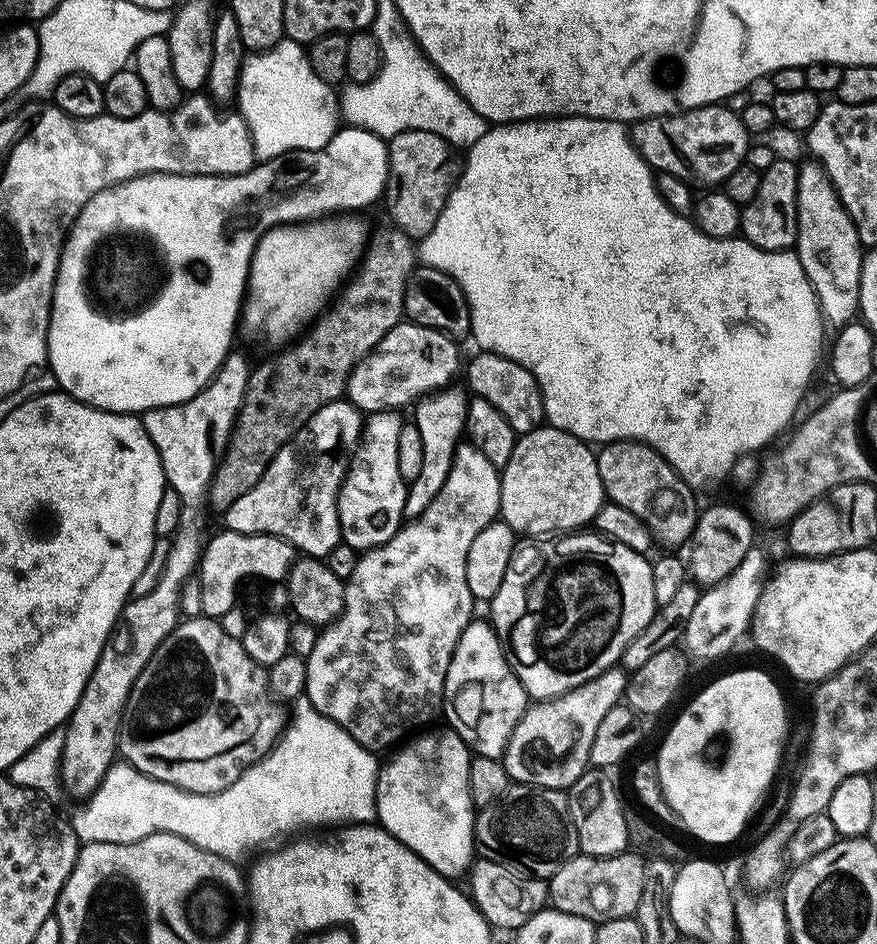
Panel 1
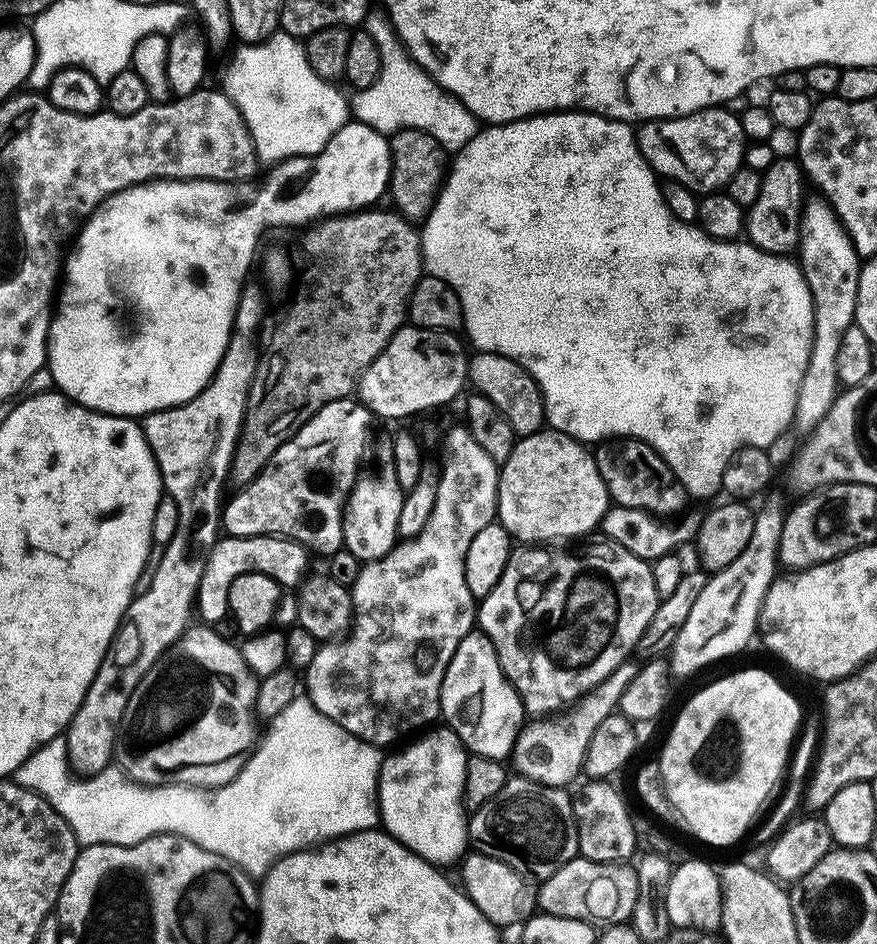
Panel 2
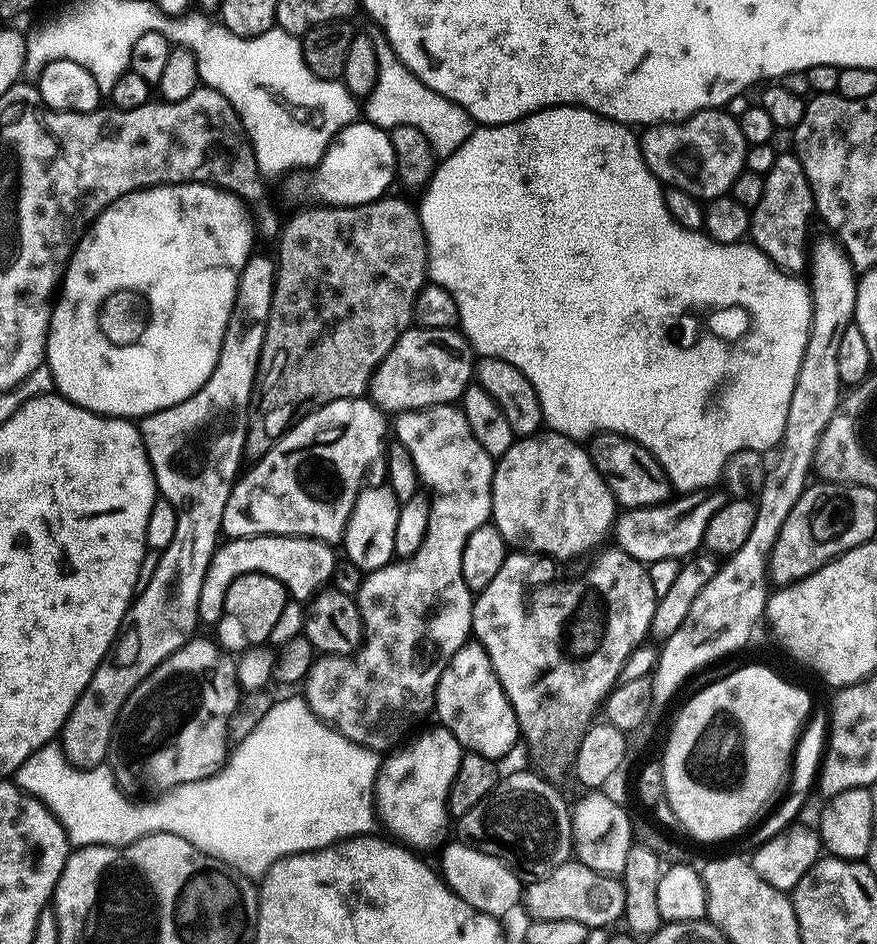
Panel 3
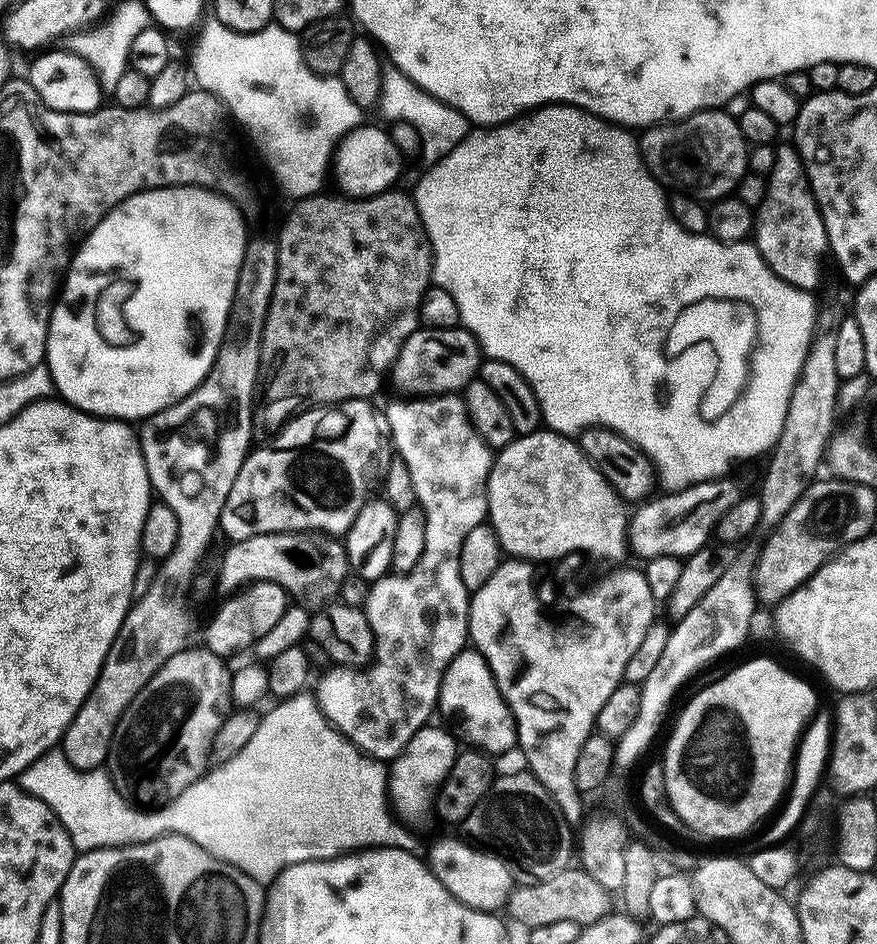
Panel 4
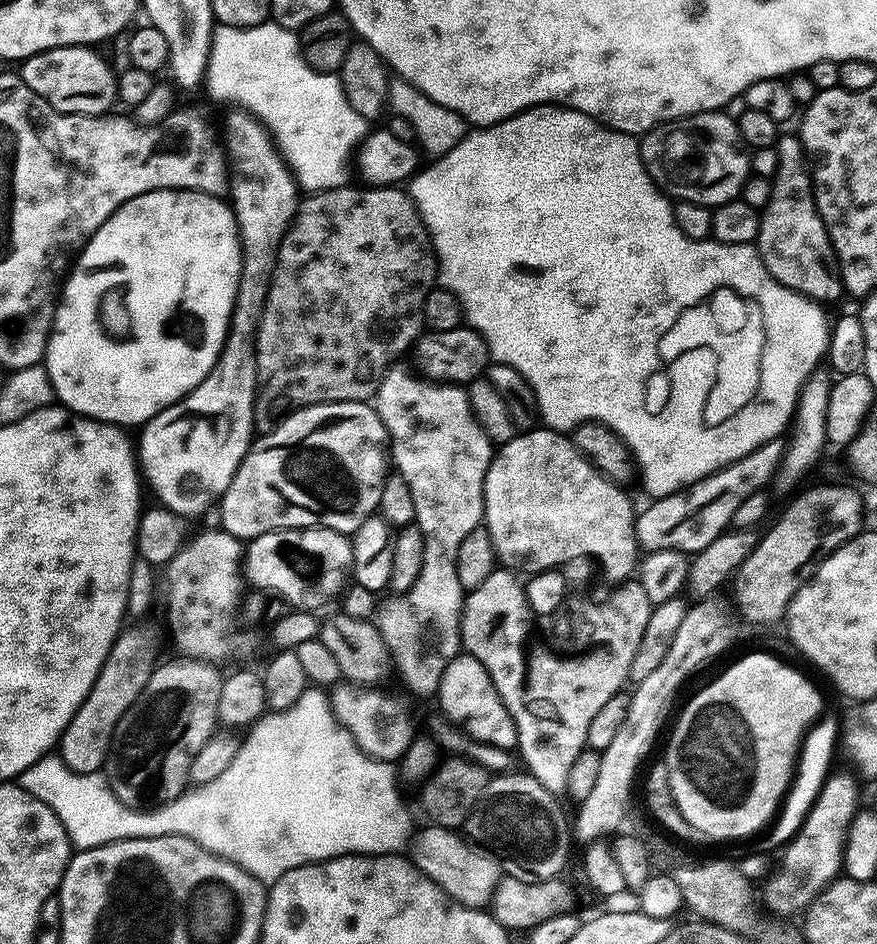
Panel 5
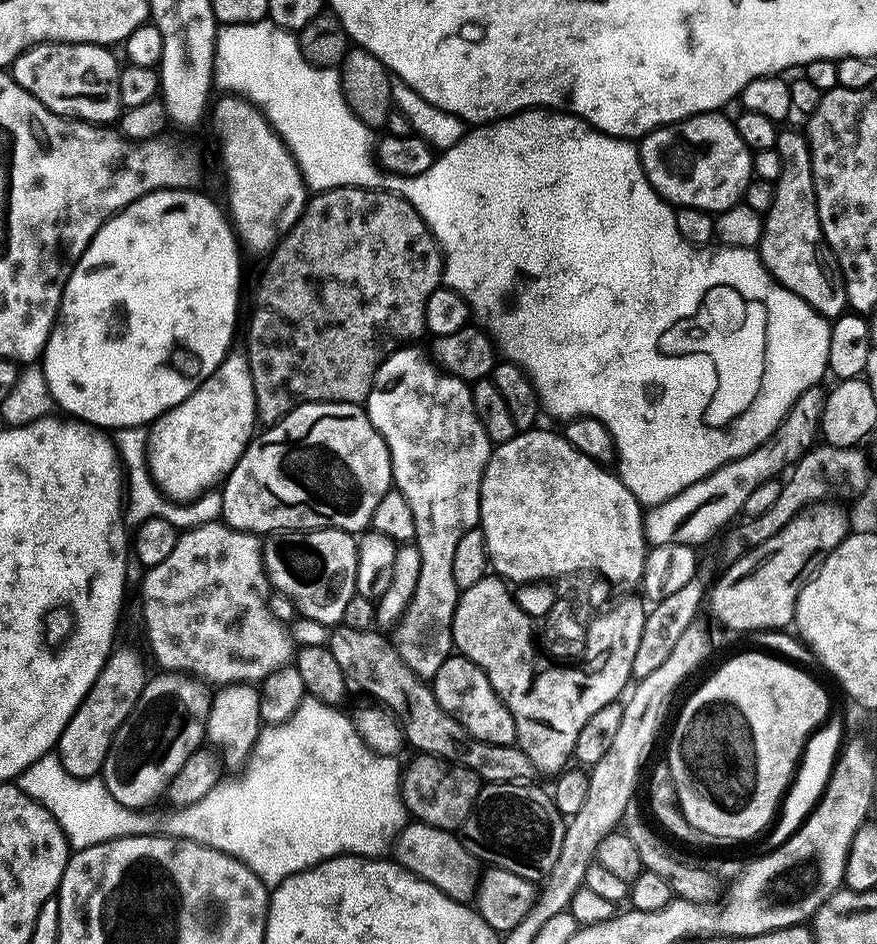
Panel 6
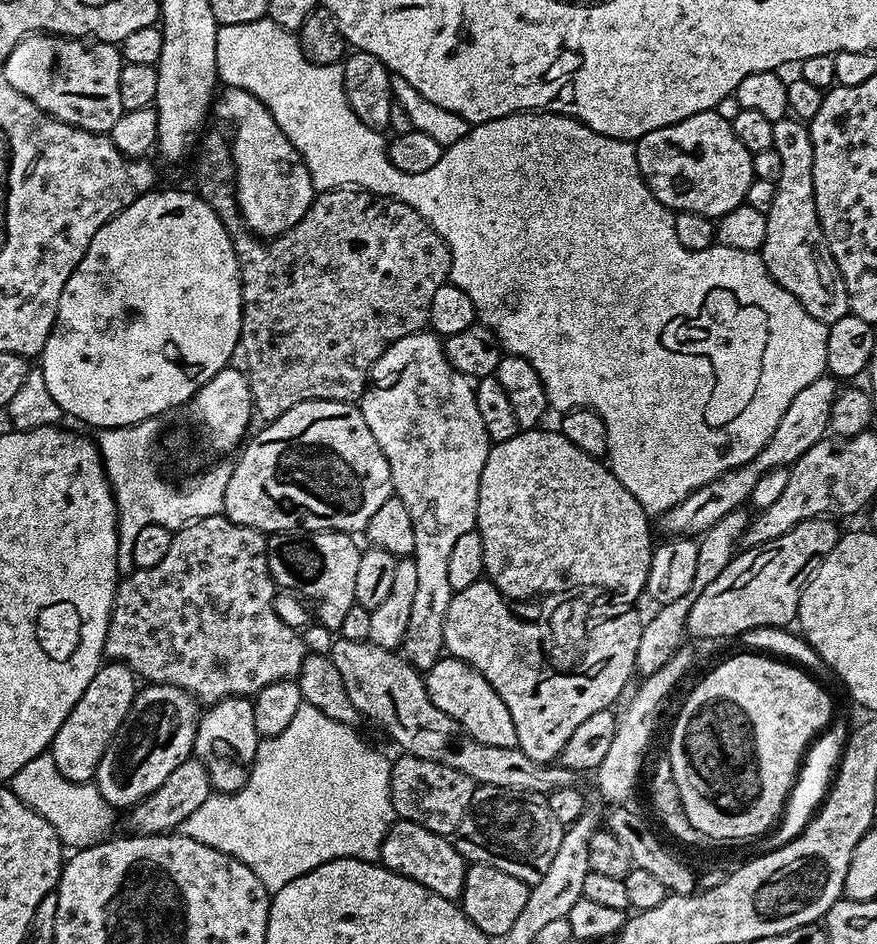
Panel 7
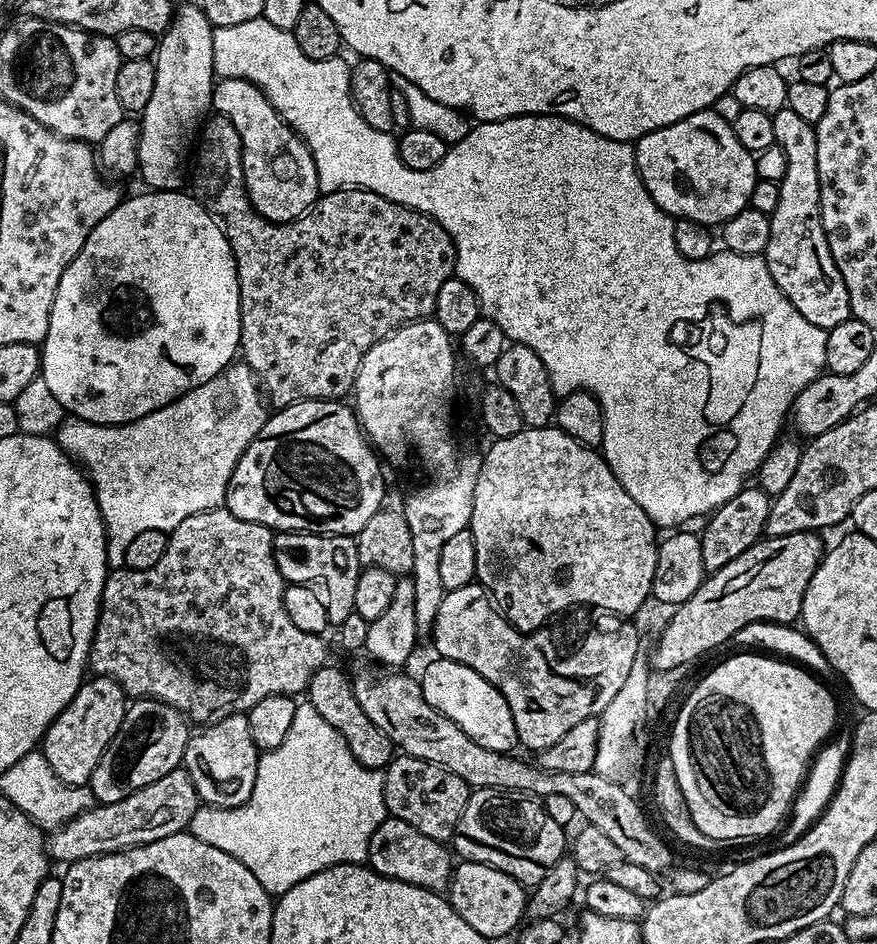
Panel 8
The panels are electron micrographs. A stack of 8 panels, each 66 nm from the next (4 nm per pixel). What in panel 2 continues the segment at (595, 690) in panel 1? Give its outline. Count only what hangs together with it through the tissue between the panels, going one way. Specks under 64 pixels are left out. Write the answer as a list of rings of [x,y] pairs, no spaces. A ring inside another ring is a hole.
[[[632,666],[616,668],[604,681],[591,688],[571,706],[555,714],[529,719],[516,736],[516,745],[513,746],[510,757],[511,767],[516,767],[520,771],[517,773],[523,779],[532,780],[536,784],[568,786],[576,775],[581,775],[590,738],[594,738],[594,730],[598,730],[602,718],[617,711],[622,694],[633,678]]]

